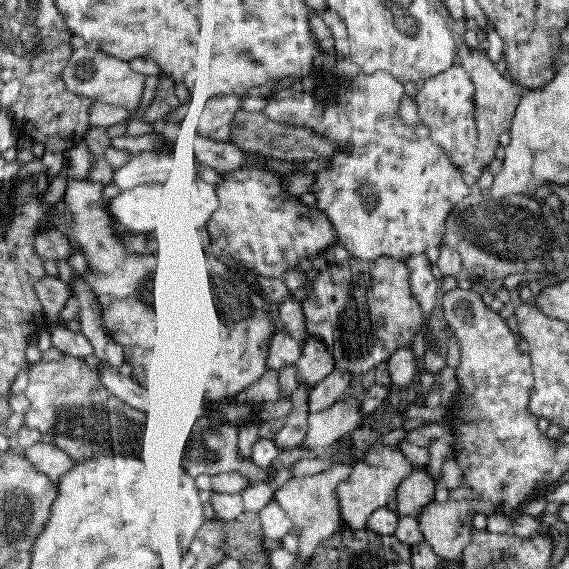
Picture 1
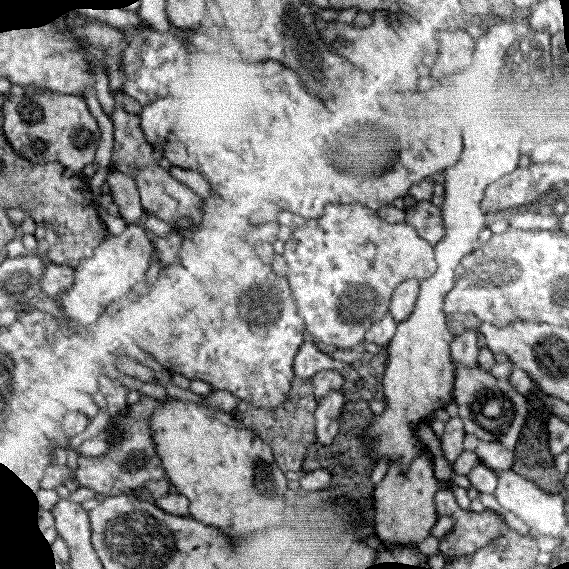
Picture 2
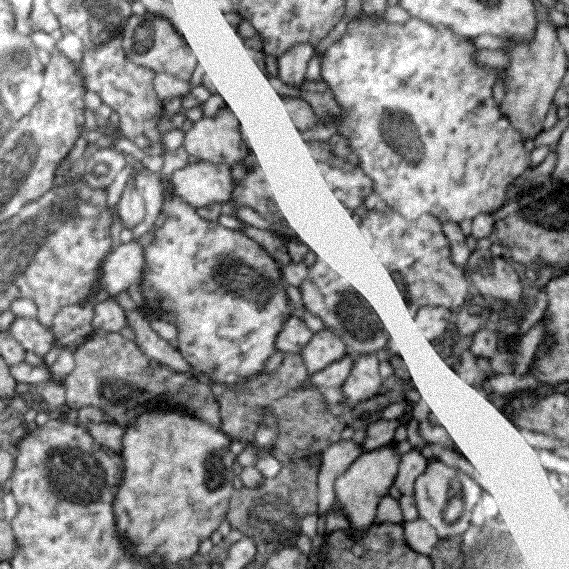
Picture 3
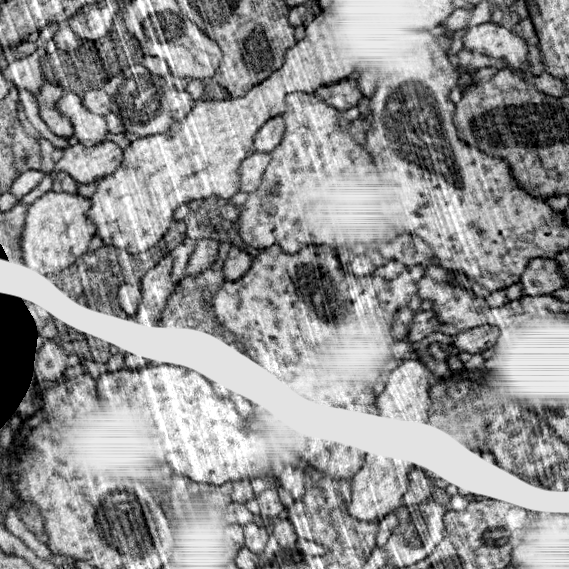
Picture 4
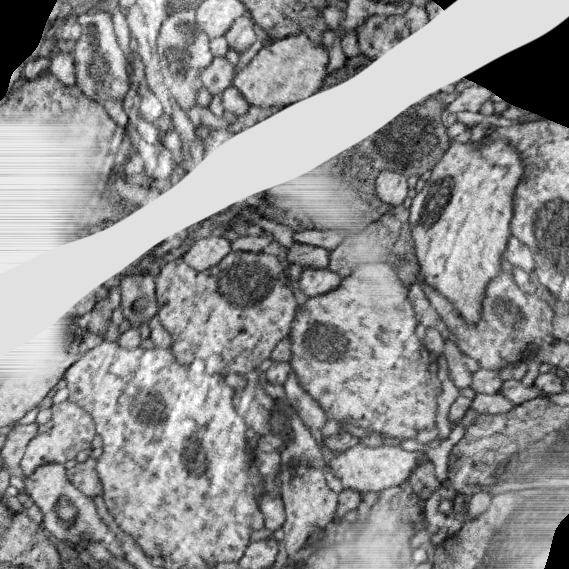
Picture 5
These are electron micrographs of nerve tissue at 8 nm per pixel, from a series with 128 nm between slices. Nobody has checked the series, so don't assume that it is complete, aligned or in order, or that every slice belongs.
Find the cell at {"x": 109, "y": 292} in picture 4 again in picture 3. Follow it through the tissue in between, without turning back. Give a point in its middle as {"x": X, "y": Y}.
{"x": 274, "y": 515}

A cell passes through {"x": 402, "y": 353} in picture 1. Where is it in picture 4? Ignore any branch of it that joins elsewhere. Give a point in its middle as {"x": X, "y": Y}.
{"x": 271, "y": 132}

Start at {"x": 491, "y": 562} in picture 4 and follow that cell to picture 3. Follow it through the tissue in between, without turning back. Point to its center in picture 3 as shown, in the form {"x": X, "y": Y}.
{"x": 25, "y": 165}

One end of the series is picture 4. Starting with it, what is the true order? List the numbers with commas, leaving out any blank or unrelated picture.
4, 2, 5, 3, 1

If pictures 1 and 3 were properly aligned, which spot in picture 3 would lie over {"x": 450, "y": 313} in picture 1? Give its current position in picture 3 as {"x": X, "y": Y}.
{"x": 485, "y": 281}

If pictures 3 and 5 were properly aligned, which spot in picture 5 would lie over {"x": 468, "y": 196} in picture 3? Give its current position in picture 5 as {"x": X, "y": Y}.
{"x": 132, "y": 365}

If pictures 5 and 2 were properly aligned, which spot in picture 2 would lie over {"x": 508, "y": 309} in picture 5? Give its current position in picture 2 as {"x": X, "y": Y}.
{"x": 152, "y": 456}

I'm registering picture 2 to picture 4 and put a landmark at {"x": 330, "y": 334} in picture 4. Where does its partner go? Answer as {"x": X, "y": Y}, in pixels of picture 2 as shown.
{"x": 211, "y": 295}

